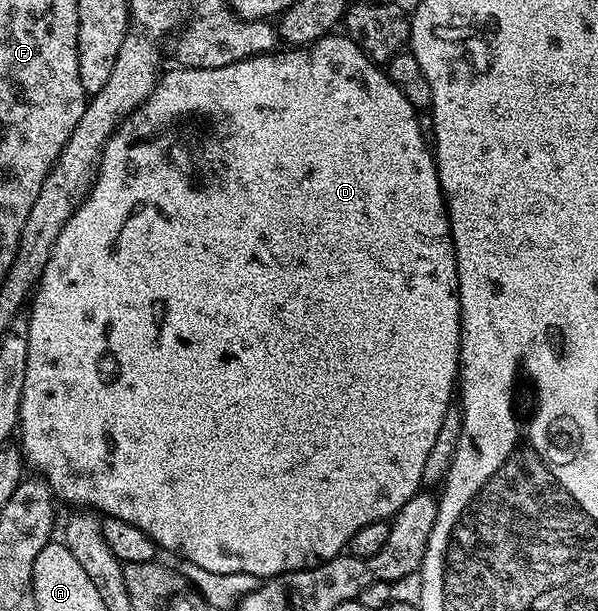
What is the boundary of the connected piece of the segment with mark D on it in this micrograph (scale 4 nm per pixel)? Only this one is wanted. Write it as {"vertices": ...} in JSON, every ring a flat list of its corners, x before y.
{"vertices":[[328,35,306,47,291,47,283,51,287,53,279,52,247,57,243,61,229,63,229,67,174,67,168,73,166,70,155,84,154,91,131,116,119,124,115,134,107,140,91,189,88,190,86,199,75,208,65,227,61,227,61,233,57,235,57,243,53,247,53,255,49,255,49,263,45,263,45,271,40,275,29,301,29,355,17,426,17,441,19,437,18,444,21,446,24,462,30,468,31,465,35,468,32,470,42,476,60,502,68,501,71,507,86,507,100,515,125,519,125,523,141,527,141,531,145,531,145,535,149,535,149,539,153,539,160,550,168,549,184,562,205,565,209,571,215,572,251,573,260,579,280,577,282,573,320,565,340,556,346,550,349,539,353,539,353,535,357,535,361,527,394,517,397,510,409,503,413,494,420,492,425,459,429,459,429,450,437,440,437,431,441,431,441,423,445,423,445,411,453,405,463,330,457,259,455,244,449,235,447,203,443,199,443,188,439,186,435,155,428,138,427,141,423,138,423,129,419,126,420,114,415,105,405,99,398,85,394,85,386,72,364,53,358,40,346,35]]}

